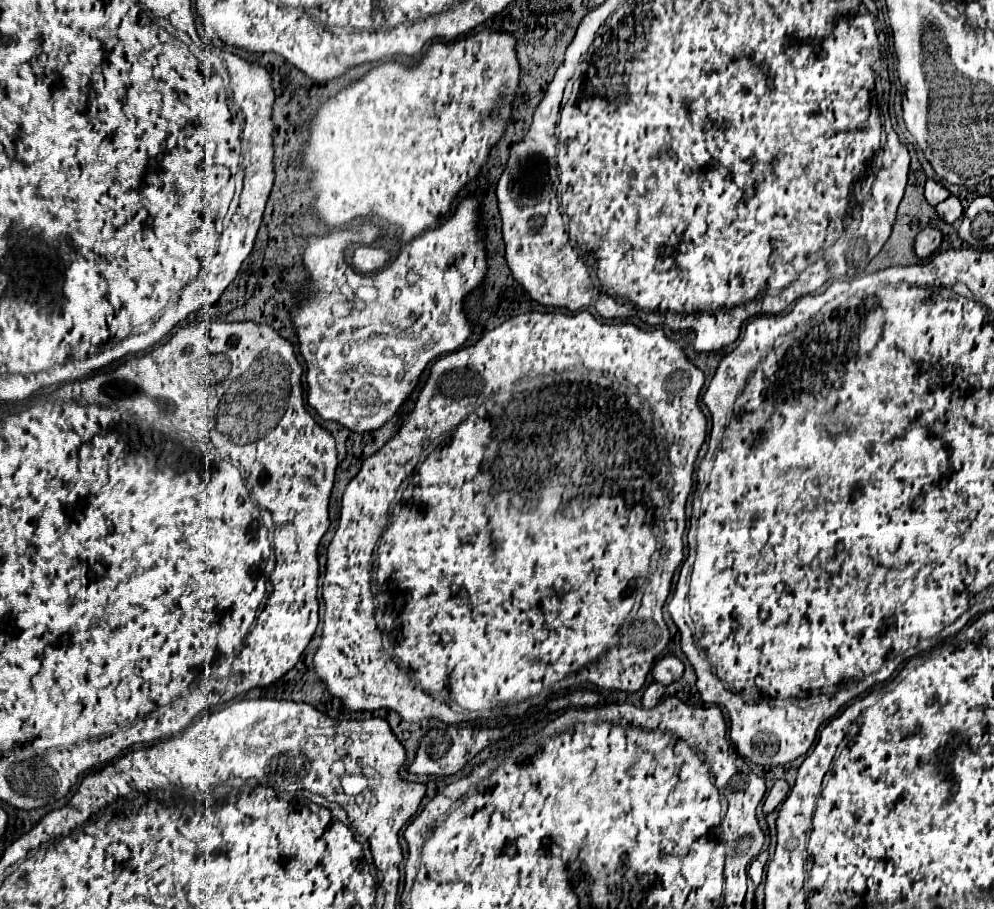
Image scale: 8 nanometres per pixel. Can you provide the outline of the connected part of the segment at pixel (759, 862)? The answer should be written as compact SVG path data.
M760 852L760 854L758 854L758 858L756 858L756 860L750 864L750 870L748 870L748 874L750 874L750 878L752 878L754 886L758 886L758 884L760 884L760 880L762 880L764 864L766 864L766 858L768 857L768 852Z

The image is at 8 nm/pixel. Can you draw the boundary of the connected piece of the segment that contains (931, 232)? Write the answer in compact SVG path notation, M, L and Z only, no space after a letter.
M924 228L916 234L914 252L918 258L928 258L938 250L940 242L942 242L942 234L936 228Z

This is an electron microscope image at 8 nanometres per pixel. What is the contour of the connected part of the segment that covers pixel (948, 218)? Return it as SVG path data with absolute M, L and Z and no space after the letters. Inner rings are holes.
M948 196L944 202L940 202L938 206L936 206L936 212L938 212L938 216L944 220L944 222L956 222L958 218L962 218L962 214L964 214L964 210L962 210L962 204L960 204L960 200L956 198L956 196Z

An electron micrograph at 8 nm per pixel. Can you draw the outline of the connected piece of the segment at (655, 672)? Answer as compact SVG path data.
M668 654L664 658L658 658L656 664L652 666L652 676L656 682L662 682L662 684L670 684L674 680L678 680L684 672L684 664L674 656L674 654Z

